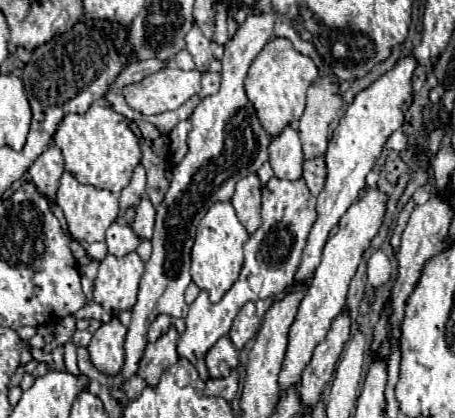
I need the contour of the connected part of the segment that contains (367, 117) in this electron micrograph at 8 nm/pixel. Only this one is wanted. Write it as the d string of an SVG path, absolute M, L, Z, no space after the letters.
M409 55L397 61L397 65L387 71L383 77L379 77L373 85L357 93L355 101L347 107L339 127L333 133L333 139L329 141L329 149L325 153L327 159L327 183L325 189L317 197L317 221L311 229L311 235L307 239L305 247L305 257L299 265L299 271L295 275L295 285L309 283L311 275L315 273L317 265L321 263L321 251L325 241L329 239L329 231L339 223L341 215L351 207L351 203L357 199L359 191L365 187L365 177L369 171L373 171L375 161L379 159L383 145L387 137L399 129L405 121L405 111L403 103L413 99L413 69L417 67L417 61Z

